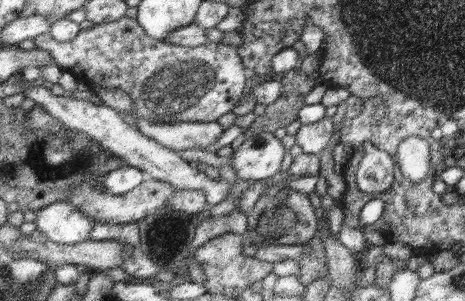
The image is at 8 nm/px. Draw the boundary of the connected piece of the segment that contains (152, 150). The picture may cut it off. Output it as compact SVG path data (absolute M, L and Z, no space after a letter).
M44 86L28 87L28 89L24 89L24 93L26 98L33 99L36 104L48 111L52 118L58 120L62 128L88 135L105 150L108 150L108 153L120 158L123 165L144 171L150 182L164 181L164 183L172 185L177 191L200 191L206 195L206 203L210 207L228 199L234 184L220 181L220 179L219 182L209 179L204 172L200 172L195 164L184 159L179 152L172 151L161 143L145 137L137 128L128 125L122 115L114 109L99 102L90 103L68 95L58 97L58 95L52 95L50 89Z

